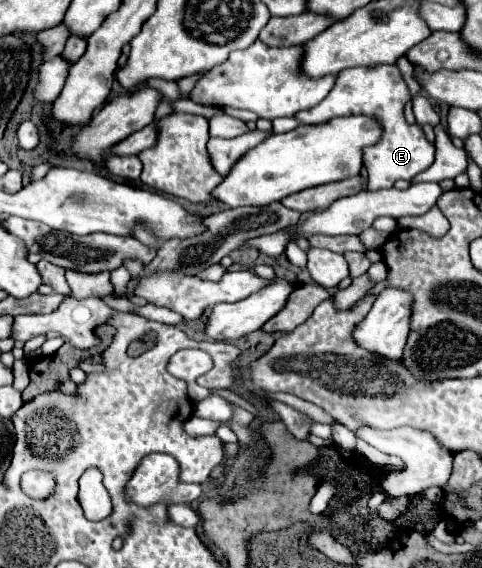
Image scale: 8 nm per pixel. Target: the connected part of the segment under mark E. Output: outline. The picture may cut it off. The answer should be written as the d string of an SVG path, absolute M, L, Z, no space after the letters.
M396 64L380 66L360 66L340 72L334 90L314 108L296 114L302 124L320 124L334 116L366 114L382 122L384 134L376 146L364 150L364 166L368 172L368 190L390 188L396 180L412 180L416 174L424 172L434 162L434 144L426 140L418 124L410 126L404 120L404 104L410 100L410 90Z

